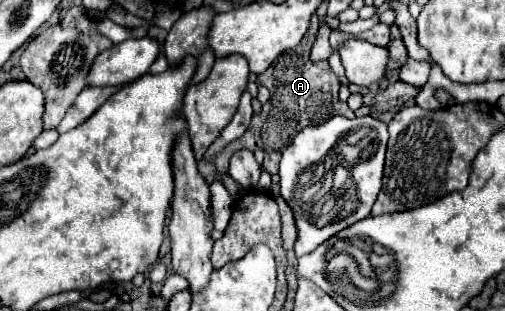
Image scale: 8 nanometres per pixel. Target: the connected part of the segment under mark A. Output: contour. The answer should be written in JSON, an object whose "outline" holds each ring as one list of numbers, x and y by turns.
{"outline":[[318,16,310,18,308,28,310,30,304,34,304,38,298,46,280,54,276,58,276,62,272,62,272,66,258,76,258,82,270,90,270,100,262,106,262,112,258,116,252,116,250,128,240,138,230,142,226,148,222,148,214,156,212,164,208,164,206,160,198,162,198,170,208,182,212,182,212,172,226,172,232,154,242,150,242,148,246,148,246,150,260,148,264,152,262,168,274,176,278,172,278,160,280,160,284,146,288,146,288,142,292,142,292,138,302,128,316,126,320,122,326,122,332,116,354,118,354,112,348,108,348,104,340,102,340,98,338,98,340,82,334,76,334,72,330,70,328,62,312,62,310,60,310,48,314,44,316,34,318,34]]}

